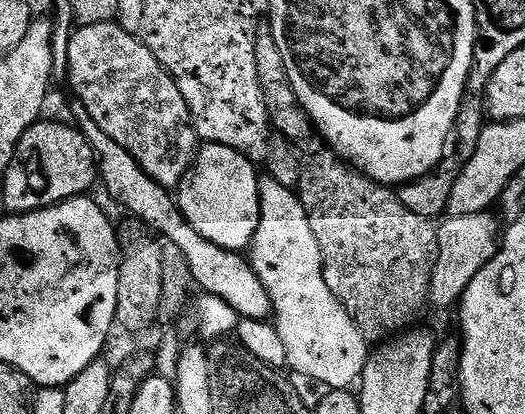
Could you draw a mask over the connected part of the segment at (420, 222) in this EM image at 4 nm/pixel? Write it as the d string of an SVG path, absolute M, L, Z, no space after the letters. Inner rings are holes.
M324 149L300 168L299 198L310 219L311 230L322 249L326 287L353 318L366 340L385 341L412 328L430 302L429 286L439 253L437 230L430 220L411 213L388 186L374 183L332 150Z

